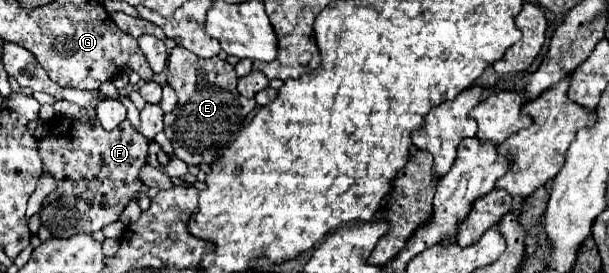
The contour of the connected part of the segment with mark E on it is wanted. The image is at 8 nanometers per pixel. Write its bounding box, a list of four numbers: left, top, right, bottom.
[163,45,257,165]

